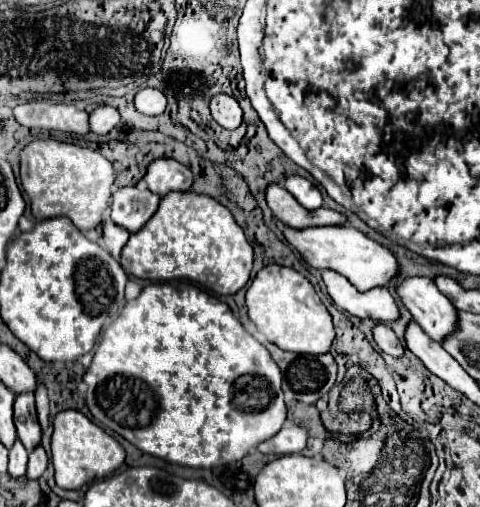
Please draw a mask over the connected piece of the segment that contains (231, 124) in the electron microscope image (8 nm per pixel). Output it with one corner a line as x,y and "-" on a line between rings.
216,94
212,100
210,100
210,110
212,110
212,118
222,126
222,128
228,128
228,130
234,130
242,124
242,118
244,118
244,112
238,104
236,98
228,96
228,94

